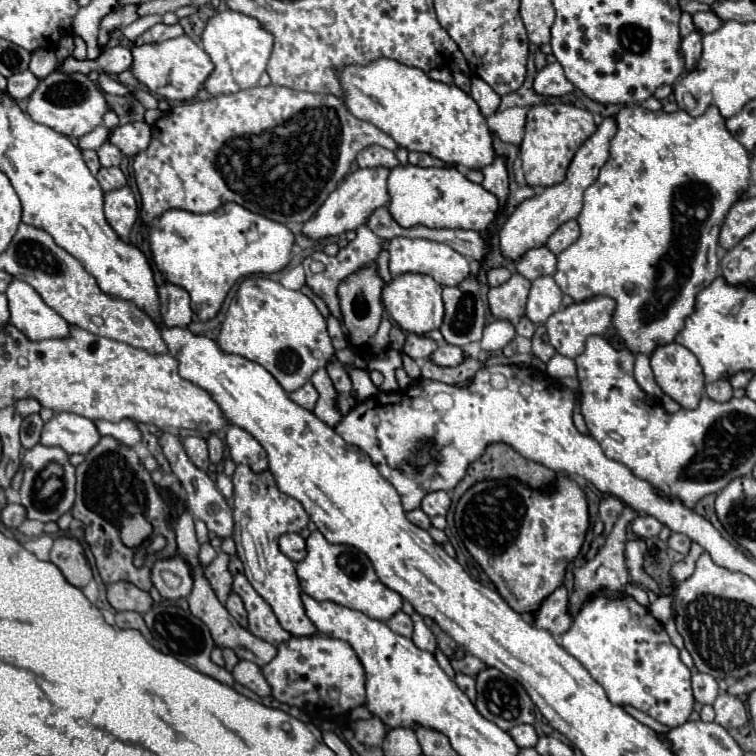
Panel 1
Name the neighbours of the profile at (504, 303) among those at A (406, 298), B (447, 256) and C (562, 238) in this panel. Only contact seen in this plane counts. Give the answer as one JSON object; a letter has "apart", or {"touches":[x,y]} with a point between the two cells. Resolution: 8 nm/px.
{"A":"apart","B":"apart","C":"apart"}

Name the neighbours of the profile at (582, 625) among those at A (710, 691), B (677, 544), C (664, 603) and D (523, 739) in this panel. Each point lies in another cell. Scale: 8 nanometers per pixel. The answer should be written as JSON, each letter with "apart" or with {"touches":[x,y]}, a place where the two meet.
{"A":{"touches":[691,687]},"B":"apart","C":{"touches":[654,617]},"D":"apart"}

